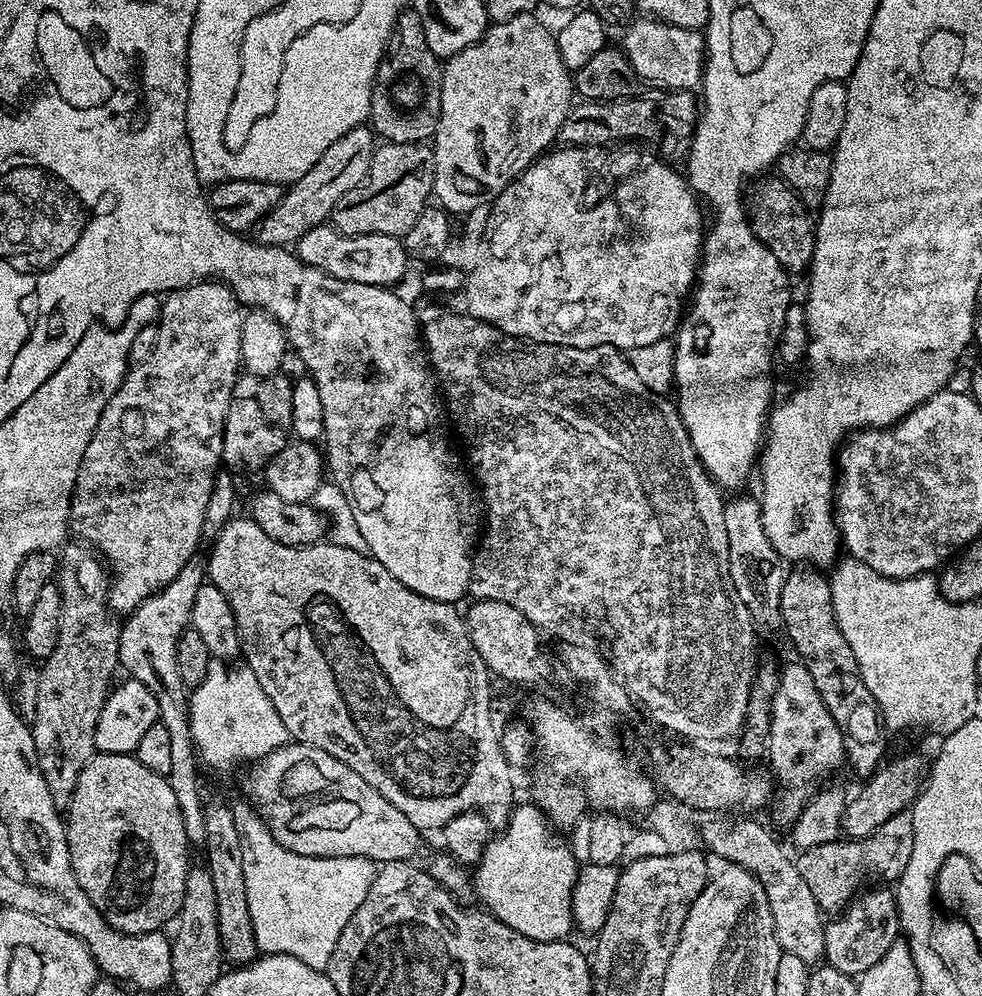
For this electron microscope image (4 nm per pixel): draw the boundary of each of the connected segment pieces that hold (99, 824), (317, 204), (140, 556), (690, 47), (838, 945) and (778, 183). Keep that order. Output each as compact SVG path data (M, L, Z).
M97 752L82 770L78 786L74 786L72 798L68 801L66 831L76 881L115 932L131 936L158 932L168 919L169 923L179 913L186 894L190 845L186 826L182 826L182 810L178 810L168 777L146 770L135 755Z
M361 126L342 134L342 138L338 138L338 142L334 142L334 146L330 146L330 150L326 150L326 154L322 154L322 158L318 158L306 174L302 174L302 178L287 185L278 206L274 206L274 210L270 210L270 214L266 214L256 225L255 239L271 248L292 246L302 238L302 234L325 223L339 199L367 178L377 147L378 140L371 127Z
M202 280L197 283L177 288L175 292L167 293L160 305L160 314L156 329L158 338L150 358L141 364L132 364L124 376L124 381L118 386L118 390L106 402L106 410L102 410L102 418L98 418L98 426L90 438L90 446L86 446L86 454L82 458L82 466L78 470L76 485L72 491L72 515L70 528L77 532L79 539L89 549L95 550L102 557L107 571L110 573L108 586L108 607L113 613L130 614L146 598L150 598L160 588L166 586L197 555L196 547L202 544L200 535L207 502L210 499L214 478L221 471L222 461L222 430L226 422L226 410L230 410L230 402L234 398L236 388L236 375L241 375L240 343L242 342L242 322L245 313L236 296L230 291L227 284L218 280Z
M653 18L633 19L624 30L622 51L645 85L657 84L655 87L660 90L696 90L701 87L706 55L703 31L683 29Z
M884 886L873 888L876 889L867 889L859 893L842 913L833 917L825 925L825 961L832 968L841 970L842 973L853 978L874 966L882 958L882 955L890 950L893 942L899 939L902 930L893 891L884 889L887 888Z
M768 178L757 179L747 193L746 219L752 225L752 232L760 239L762 246L766 246L766 250L770 250L774 258L778 258L785 272L807 273L812 265L816 237L813 213L800 201L798 194L783 178L764 179Z

